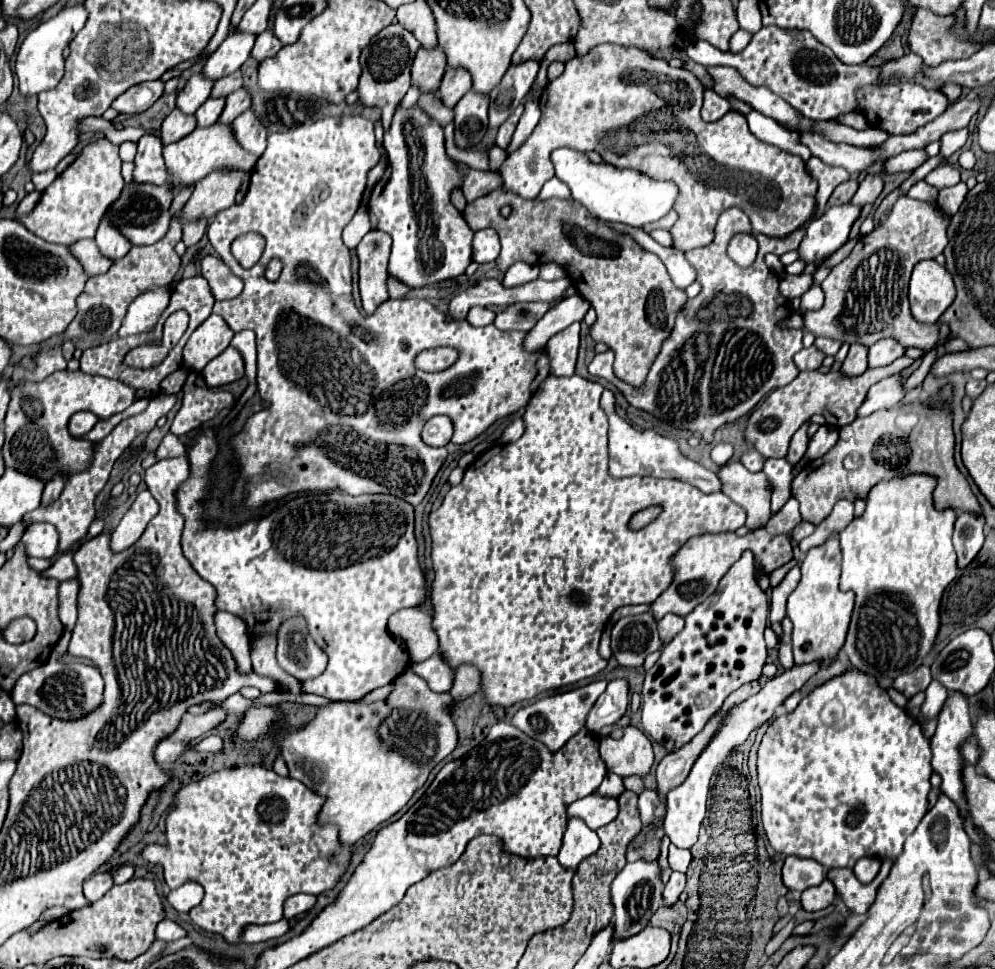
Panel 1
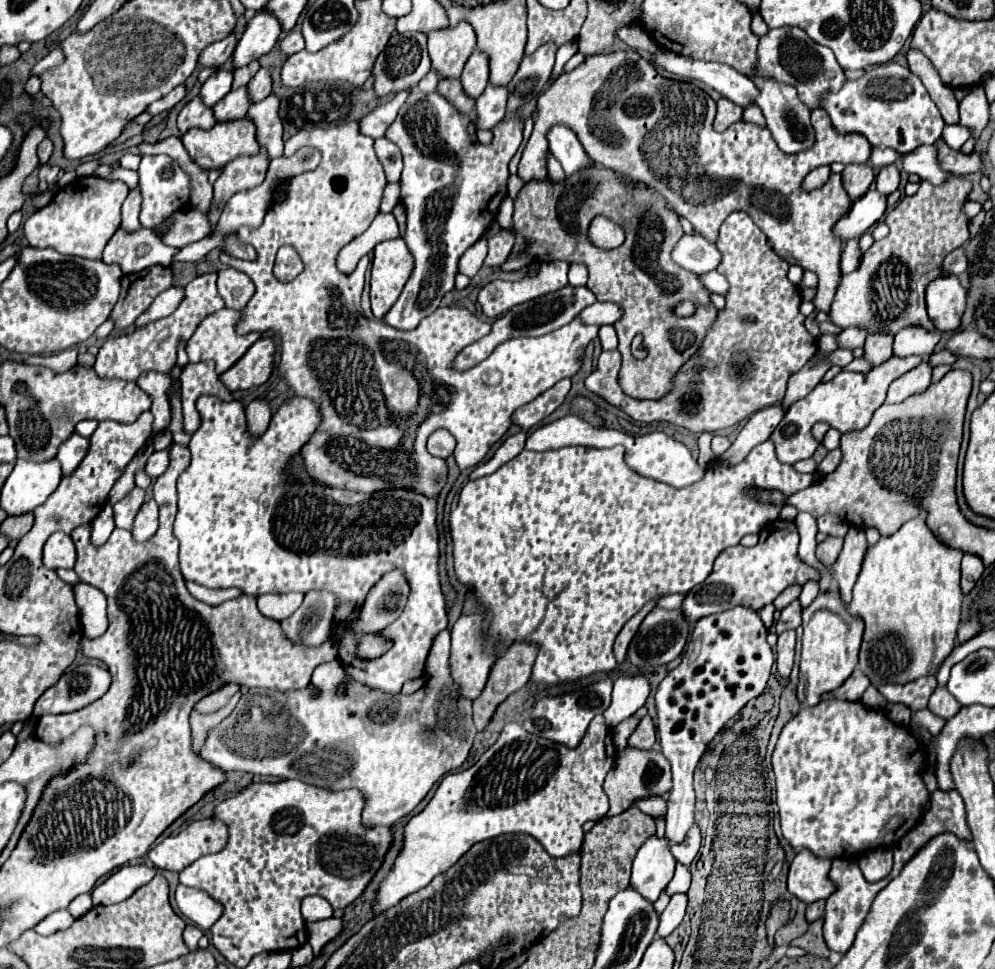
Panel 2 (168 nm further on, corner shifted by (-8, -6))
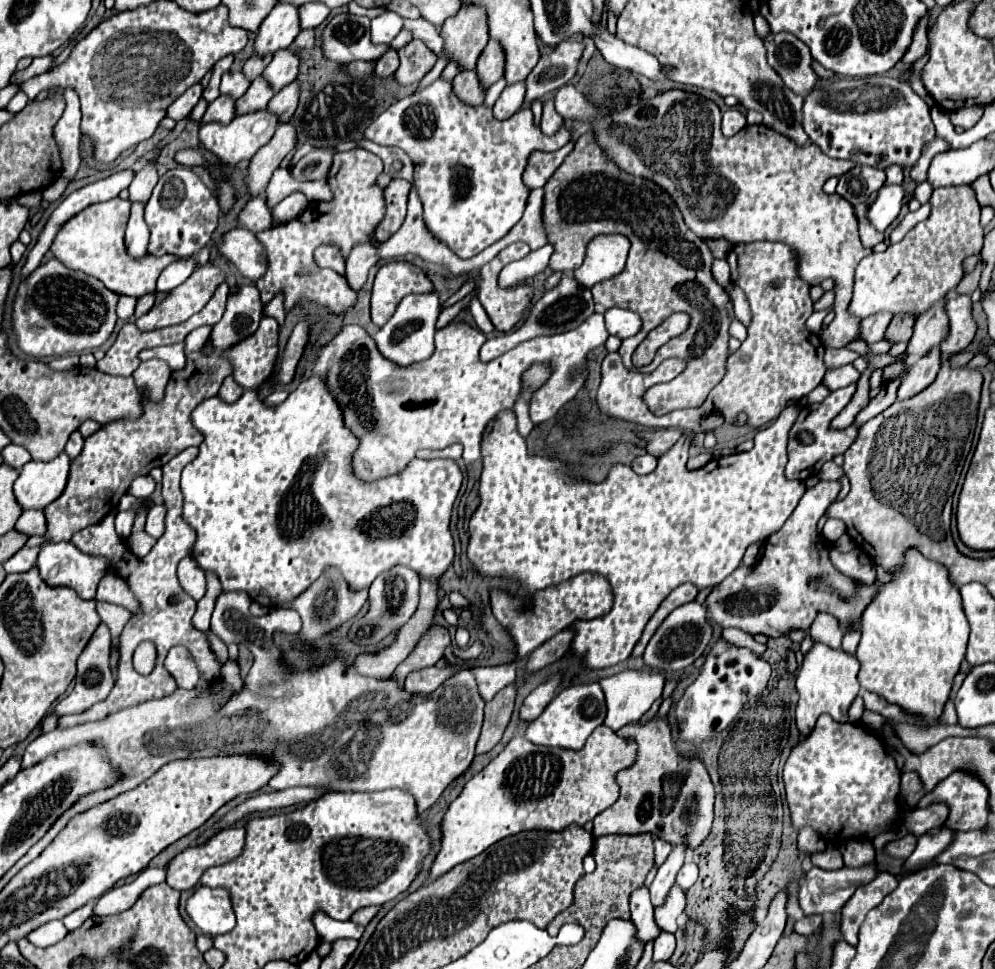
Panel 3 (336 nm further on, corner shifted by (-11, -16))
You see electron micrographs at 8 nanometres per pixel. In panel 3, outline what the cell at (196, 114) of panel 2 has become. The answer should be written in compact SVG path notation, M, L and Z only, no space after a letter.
M219 96L215 102L211 102L207 106L207 112L205 112L201 124L207 124L207 122L229 124L233 118L235 118L235 98Z

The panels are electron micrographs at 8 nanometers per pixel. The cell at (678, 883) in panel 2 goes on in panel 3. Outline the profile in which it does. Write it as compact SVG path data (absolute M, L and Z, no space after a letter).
M677 886L671 888L667 902L661 908L655 908L655 920L663 932L675 932L677 930L677 918L683 914L685 908L685 894Z

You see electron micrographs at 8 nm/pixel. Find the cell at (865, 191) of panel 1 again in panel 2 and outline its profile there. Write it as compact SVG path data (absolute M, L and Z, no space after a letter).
M886 166L876 176L876 190L888 196L898 188L898 182L900 182L900 170L896 166Z

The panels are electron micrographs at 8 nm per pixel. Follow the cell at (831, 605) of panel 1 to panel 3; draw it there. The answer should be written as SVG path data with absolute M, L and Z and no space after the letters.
M813 644L813 650L805 656L803 666L797 676L797 692L799 692L799 704L797 704L797 728L801 736L809 736L811 728L815 728L815 722L821 714L833 716L837 722L847 722L847 712L853 700L859 694L859 660L847 652L831 650L825 644Z

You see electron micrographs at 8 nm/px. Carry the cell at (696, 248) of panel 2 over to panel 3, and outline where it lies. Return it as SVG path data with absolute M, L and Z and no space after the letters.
M715 260L713 262L713 276L715 280L727 288L727 284L731 282L731 274L729 274L729 268L727 268L727 260Z

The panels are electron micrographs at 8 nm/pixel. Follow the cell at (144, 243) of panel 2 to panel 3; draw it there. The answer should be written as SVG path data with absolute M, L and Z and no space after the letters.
M131 204L131 216L129 216L129 226L125 234L125 244L127 250L133 258L143 258L147 254L147 244L149 244L149 228L143 220L143 210L145 204Z

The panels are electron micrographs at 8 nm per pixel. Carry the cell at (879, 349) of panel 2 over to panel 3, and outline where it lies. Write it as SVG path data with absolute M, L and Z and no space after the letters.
M893 316L889 328L887 328L887 338L891 342L901 342L901 340L909 340L913 334L913 324L915 324L917 316Z

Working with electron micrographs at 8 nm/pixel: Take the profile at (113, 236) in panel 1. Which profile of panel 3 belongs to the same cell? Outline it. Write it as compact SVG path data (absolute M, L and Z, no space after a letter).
M153 158L145 168L141 168L141 170L135 174L135 178L133 178L131 186L129 186L129 194L131 194L129 200L131 200L131 202L143 202L143 204L145 204L145 202L149 200L155 184L157 184L157 180L159 180L155 162L157 162L157 158Z

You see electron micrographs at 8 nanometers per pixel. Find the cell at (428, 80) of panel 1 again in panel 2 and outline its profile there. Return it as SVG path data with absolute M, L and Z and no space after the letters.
M460 22L456 28L434 30L428 34L428 52L432 68L440 78L460 78L466 60L476 46L476 34L470 24Z

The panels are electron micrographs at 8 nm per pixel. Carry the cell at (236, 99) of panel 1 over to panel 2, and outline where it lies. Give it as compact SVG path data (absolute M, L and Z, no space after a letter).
M260 68L258 74L248 84L248 94L252 94L252 104L264 100L272 90L272 80L268 74L268 68Z

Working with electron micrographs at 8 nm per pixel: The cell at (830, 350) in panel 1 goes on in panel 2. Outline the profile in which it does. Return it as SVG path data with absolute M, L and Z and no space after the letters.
M846 328L846 330L842 330L840 334L836 334L838 348L854 350L854 348L864 346L864 340L866 340L866 332L860 330L860 328Z

